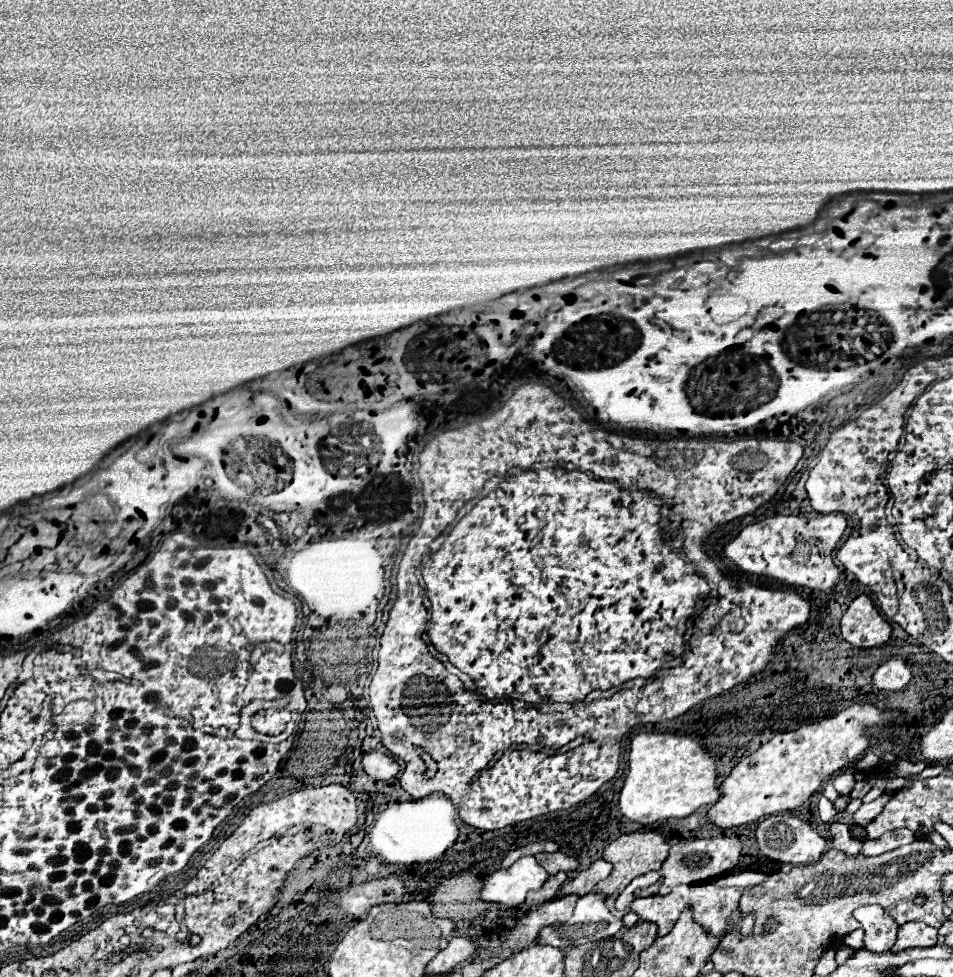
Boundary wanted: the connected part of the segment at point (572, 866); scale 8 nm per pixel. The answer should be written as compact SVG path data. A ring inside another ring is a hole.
M554 852L554 854L536 854L538 864L548 872L548 874L558 874L560 870L572 872L578 868L578 860L564 854L564 852Z

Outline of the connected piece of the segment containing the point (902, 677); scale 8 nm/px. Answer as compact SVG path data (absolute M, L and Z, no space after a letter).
M890 658L874 672L874 686L878 690L902 690L910 682L910 670L900 658Z

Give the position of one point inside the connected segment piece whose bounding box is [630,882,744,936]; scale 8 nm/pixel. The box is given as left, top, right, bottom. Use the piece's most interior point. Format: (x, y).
(713, 907)

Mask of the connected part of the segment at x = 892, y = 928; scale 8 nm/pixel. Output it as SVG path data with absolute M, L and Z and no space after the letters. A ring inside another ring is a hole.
M862 906L854 912L854 916L866 932L866 950L888 952L892 948L892 942L896 942L898 924L888 918L888 914L880 906Z

